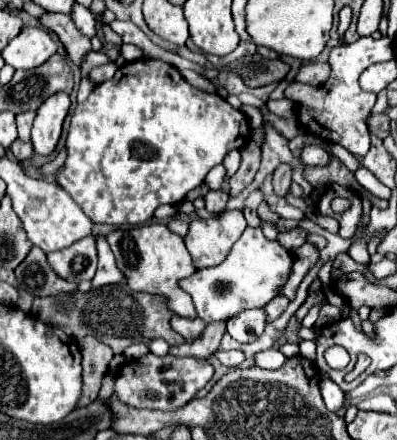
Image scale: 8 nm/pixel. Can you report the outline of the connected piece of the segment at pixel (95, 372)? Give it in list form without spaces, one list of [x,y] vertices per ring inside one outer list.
[[[83,339],[81,341],[81,355],[83,355],[83,399],[79,405],[87,405],[99,397],[99,389],[103,377],[109,371],[109,363],[113,359],[111,347],[99,343],[97,339]]]

